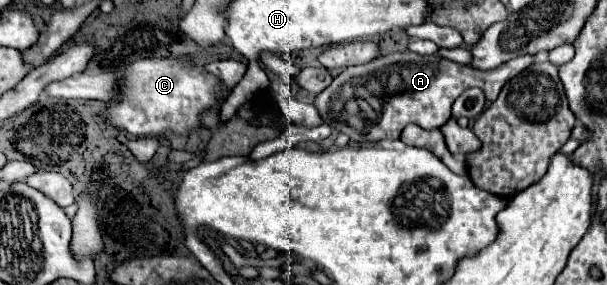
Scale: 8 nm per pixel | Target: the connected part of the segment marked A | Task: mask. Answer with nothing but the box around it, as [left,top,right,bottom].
[315,51,535,143]

